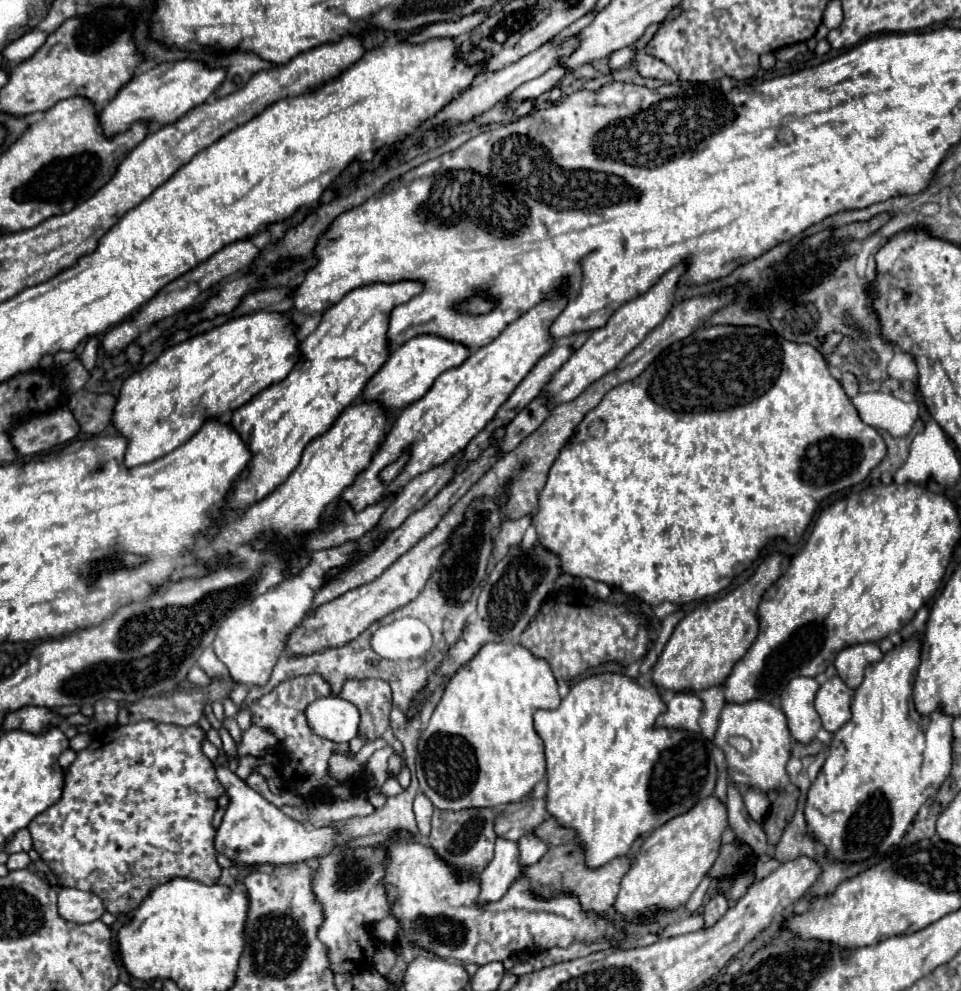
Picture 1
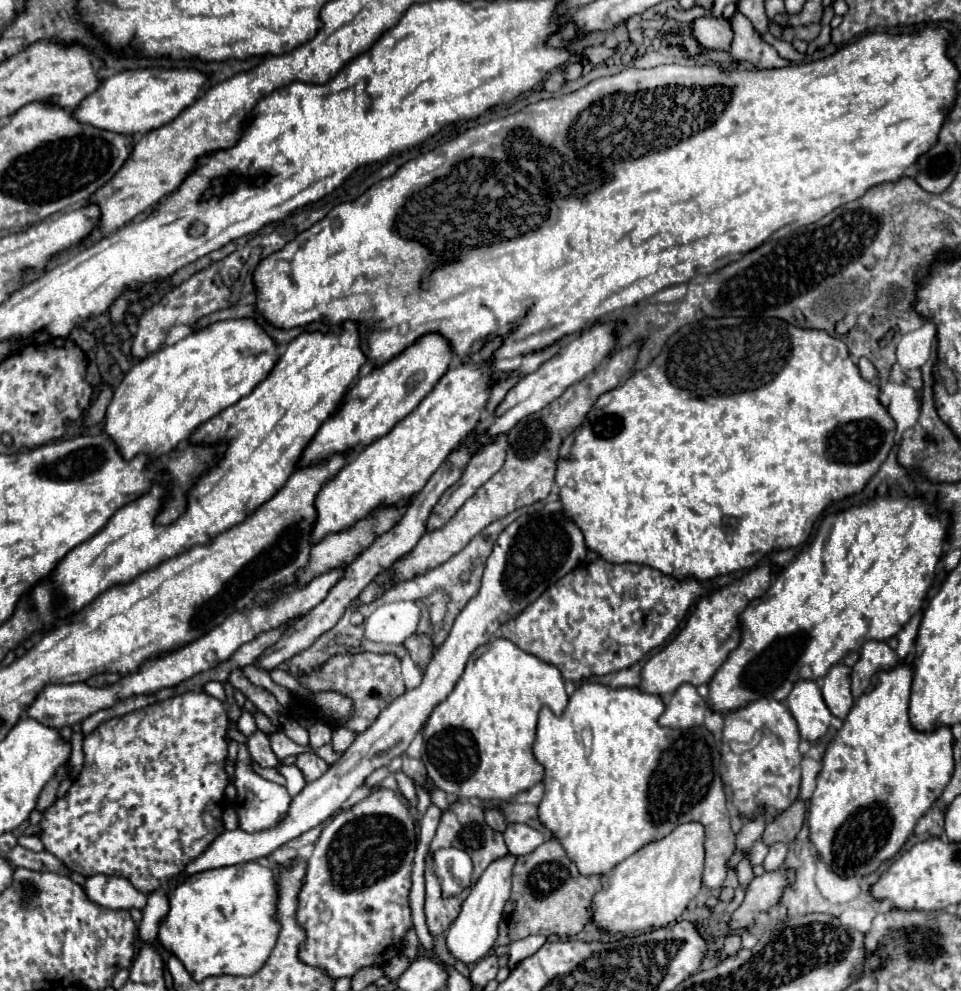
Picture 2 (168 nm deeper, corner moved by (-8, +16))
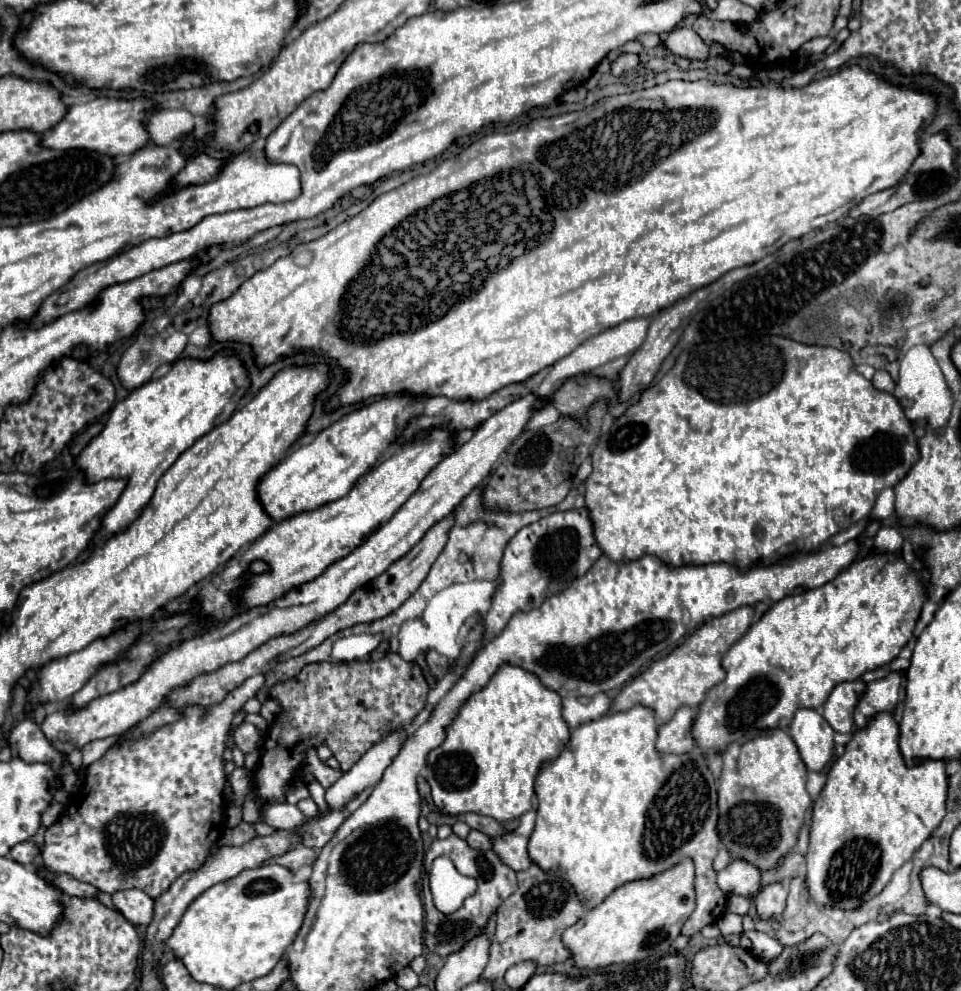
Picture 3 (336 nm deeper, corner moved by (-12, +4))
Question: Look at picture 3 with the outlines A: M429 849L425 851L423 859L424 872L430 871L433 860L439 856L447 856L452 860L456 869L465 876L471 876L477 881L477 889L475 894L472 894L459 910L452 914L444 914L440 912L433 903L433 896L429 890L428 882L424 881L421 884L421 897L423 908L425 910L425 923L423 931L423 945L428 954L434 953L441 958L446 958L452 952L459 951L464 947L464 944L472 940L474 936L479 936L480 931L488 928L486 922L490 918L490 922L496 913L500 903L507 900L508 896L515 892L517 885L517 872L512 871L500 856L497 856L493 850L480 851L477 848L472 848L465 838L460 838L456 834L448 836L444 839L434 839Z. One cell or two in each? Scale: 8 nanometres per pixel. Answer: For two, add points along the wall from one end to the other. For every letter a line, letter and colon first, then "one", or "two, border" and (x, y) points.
A: one

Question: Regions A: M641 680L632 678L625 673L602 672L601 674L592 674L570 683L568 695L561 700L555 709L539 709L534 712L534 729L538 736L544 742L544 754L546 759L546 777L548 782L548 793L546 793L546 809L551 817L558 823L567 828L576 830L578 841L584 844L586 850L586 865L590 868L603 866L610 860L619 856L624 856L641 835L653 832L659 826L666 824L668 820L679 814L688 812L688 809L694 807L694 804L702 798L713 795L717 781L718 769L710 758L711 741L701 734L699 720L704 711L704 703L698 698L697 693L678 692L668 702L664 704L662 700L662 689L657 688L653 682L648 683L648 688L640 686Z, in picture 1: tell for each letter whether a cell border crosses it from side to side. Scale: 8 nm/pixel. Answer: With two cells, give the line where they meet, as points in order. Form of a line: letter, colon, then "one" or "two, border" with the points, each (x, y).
A: two, border (667, 704), (664, 711), (655, 721), (657, 726), (687, 729), (700, 733)

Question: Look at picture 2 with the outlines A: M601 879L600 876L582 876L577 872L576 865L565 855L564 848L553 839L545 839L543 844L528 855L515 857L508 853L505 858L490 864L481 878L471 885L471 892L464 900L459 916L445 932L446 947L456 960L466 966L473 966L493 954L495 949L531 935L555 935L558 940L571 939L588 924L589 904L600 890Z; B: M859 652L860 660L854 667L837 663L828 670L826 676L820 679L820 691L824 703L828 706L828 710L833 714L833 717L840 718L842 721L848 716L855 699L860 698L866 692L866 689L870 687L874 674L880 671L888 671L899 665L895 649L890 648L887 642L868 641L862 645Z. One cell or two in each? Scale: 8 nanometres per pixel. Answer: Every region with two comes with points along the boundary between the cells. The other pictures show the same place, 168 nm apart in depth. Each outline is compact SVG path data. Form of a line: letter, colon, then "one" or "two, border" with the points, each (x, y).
A: two, border (516, 857), (512, 862), (510, 892), (498, 922), (494, 949)
B: two, border (852, 667), (849, 678), (850, 692), (854, 699)

